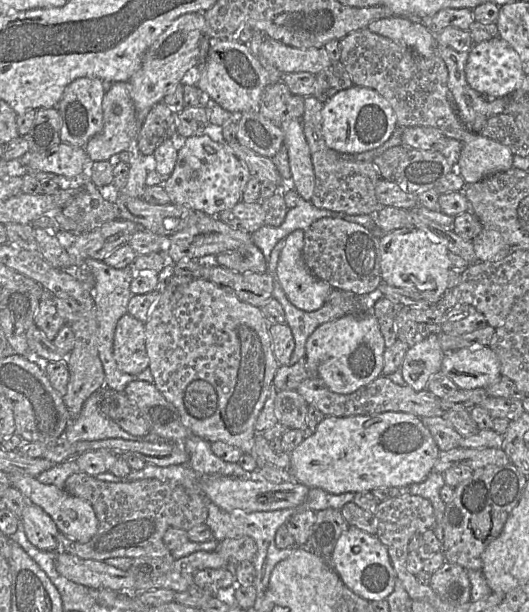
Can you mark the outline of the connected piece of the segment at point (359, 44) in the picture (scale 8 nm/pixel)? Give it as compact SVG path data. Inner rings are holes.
M367 28L349 33L339 40L339 43L340 62L345 66L354 85L372 88L387 99L396 114L398 127L428 126L438 129L447 138L456 139L462 143L469 140L471 131L456 115L456 106L448 88L448 70L438 54L422 57L407 46L371 32Z

